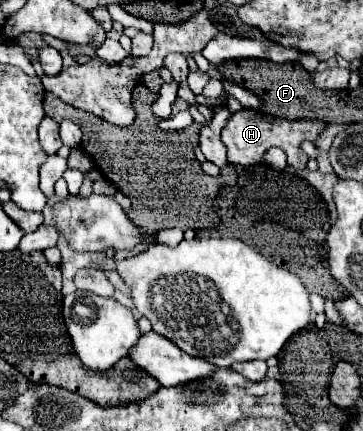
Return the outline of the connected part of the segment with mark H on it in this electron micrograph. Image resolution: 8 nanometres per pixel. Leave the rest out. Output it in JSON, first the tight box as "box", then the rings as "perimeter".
{"box":[222,109,324,169],"perimeter":[[[242,109],[234,113],[226,127],[222,129],[222,143],[228,147],[228,161],[238,163],[238,165],[256,165],[262,161],[262,155],[270,147],[280,147],[288,155],[288,165],[304,169],[308,157],[300,151],[302,141],[314,141],[320,131],[324,129],[322,121],[290,121],[290,119],[280,119],[280,117],[270,117],[260,111],[250,111]]]}

